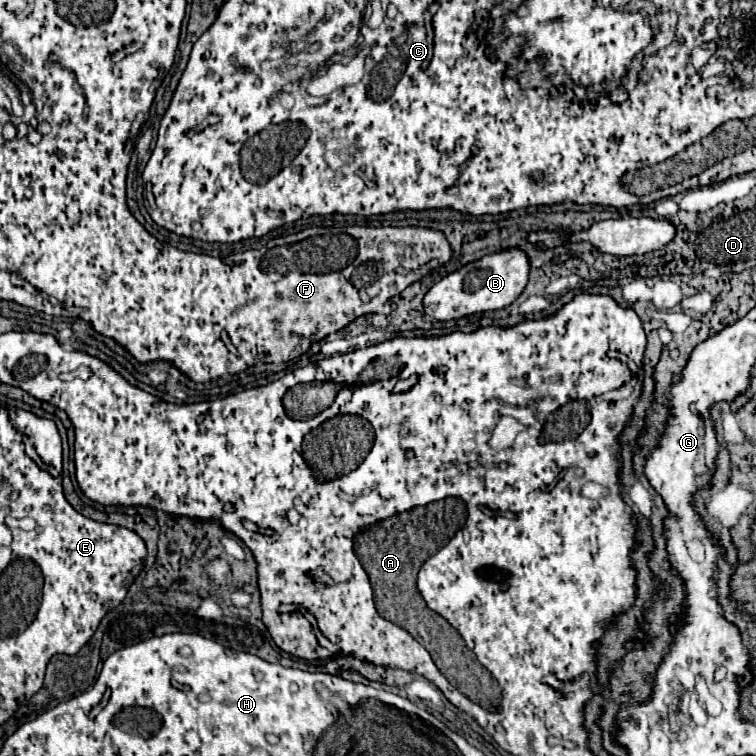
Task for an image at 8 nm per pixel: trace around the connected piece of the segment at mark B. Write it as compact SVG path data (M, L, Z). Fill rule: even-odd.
M507 248L501 252L487 254L475 262L461 266L459 270L441 278L433 288L425 294L423 306L425 314L435 320L455 320L461 316L469 316L475 312L499 310L517 300L523 292L529 276L529 258L521 248Z

